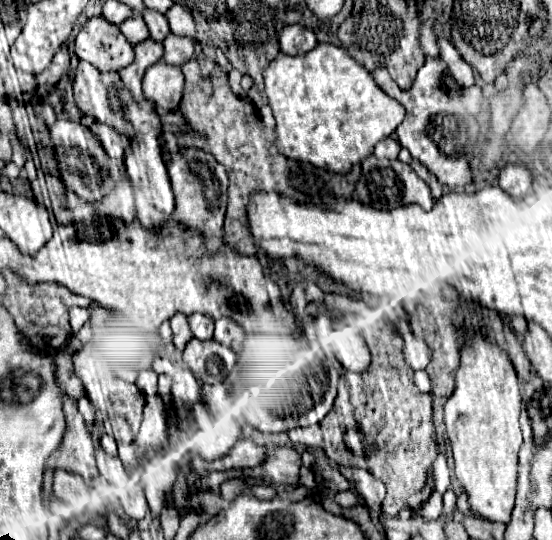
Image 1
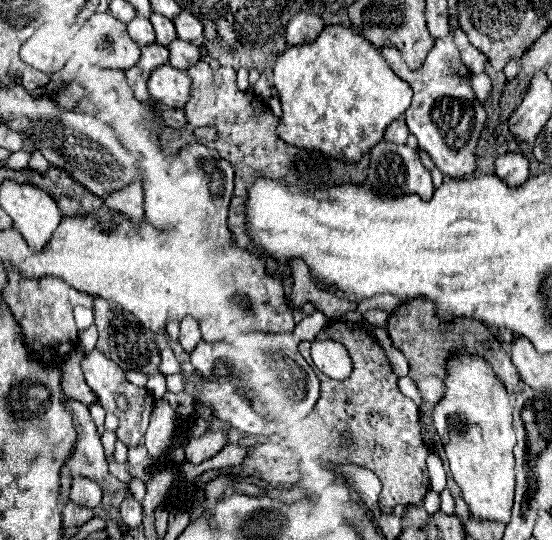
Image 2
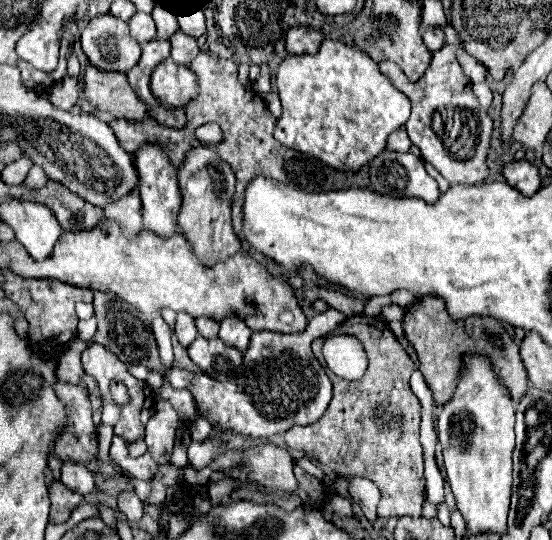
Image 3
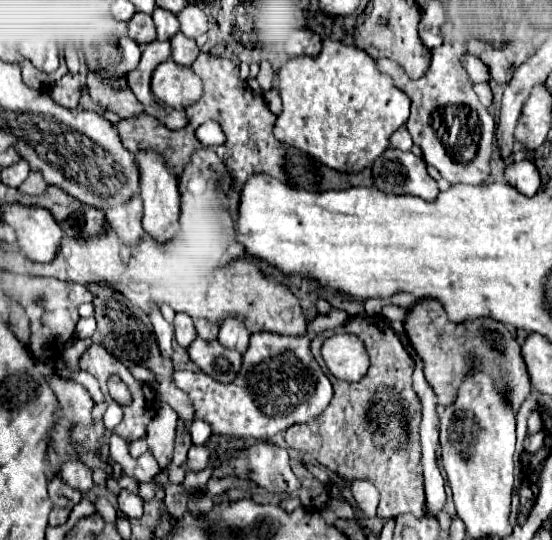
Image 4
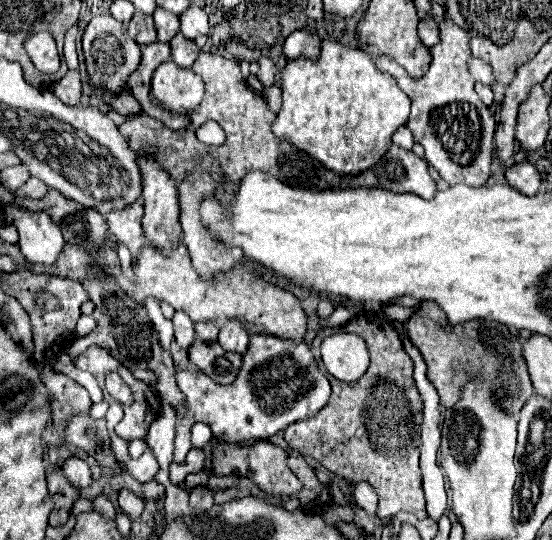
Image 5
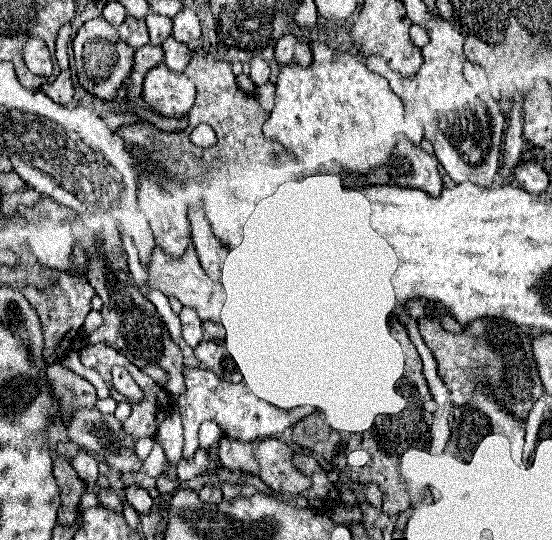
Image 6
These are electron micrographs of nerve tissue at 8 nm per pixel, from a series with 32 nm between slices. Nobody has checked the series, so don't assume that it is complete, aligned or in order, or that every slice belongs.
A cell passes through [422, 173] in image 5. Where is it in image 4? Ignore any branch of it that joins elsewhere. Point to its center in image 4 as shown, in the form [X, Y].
[397, 172]

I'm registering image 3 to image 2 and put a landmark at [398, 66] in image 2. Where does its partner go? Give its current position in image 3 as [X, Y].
[396, 81]

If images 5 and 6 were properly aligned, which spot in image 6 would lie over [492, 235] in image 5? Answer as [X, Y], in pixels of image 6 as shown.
[500, 233]

